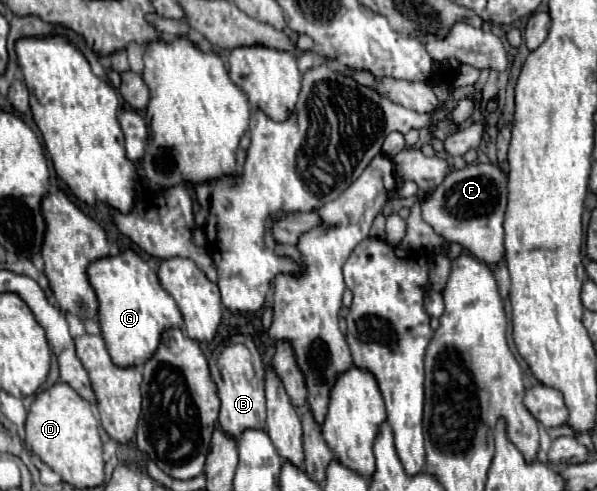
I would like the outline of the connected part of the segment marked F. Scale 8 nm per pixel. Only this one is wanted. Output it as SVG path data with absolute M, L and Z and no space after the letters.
M467 164L461 170L453 170L445 180L427 194L421 202L423 220L445 240L461 244L467 252L487 264L495 264L503 258L503 214L507 204L507 176L493 164Z

